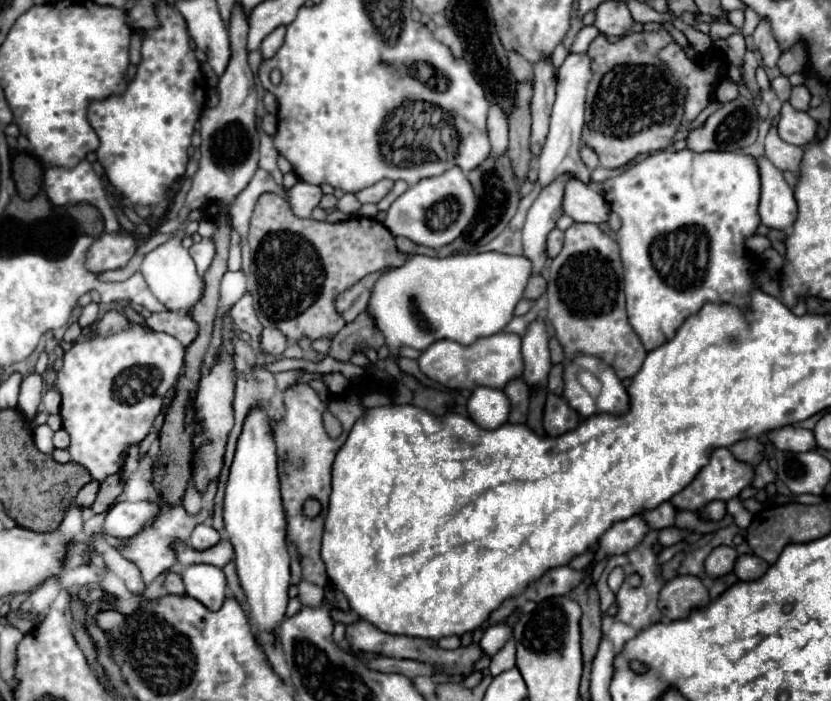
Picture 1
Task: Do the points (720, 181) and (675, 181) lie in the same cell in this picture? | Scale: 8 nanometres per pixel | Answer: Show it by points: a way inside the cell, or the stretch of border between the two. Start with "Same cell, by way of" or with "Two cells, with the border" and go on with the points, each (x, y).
Same cell, by way of (703, 194)

